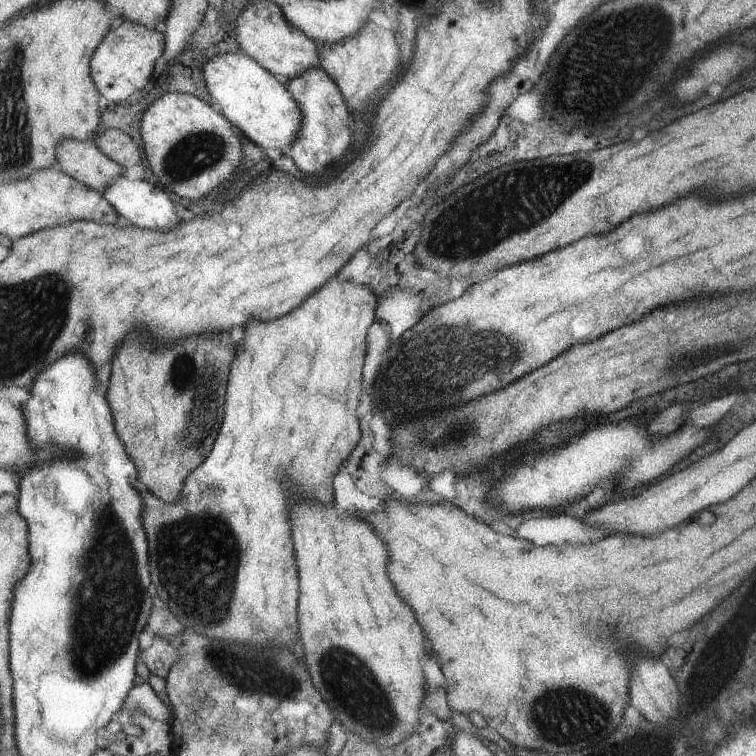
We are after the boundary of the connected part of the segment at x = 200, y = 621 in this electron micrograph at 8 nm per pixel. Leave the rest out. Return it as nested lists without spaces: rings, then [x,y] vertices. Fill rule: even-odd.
[[[329,280],[319,292],[315,292],[303,306],[293,310],[291,314],[273,320],[273,322],[251,322],[247,330],[247,338],[243,342],[243,350],[235,354],[235,364],[231,370],[231,384],[227,386],[227,418],[225,424],[217,436],[215,450],[199,466],[199,470],[193,470],[193,474],[185,480],[181,496],[185,500],[177,504],[167,504],[165,500],[157,498],[151,490],[141,492],[143,494],[143,522],[147,528],[147,538],[151,542],[151,576],[153,582],[161,594],[161,598],[167,602],[167,606],[183,620],[187,630],[199,632],[211,638],[221,640],[243,640],[243,642],[267,642],[269,638],[277,642],[293,642],[299,634],[299,622],[297,622],[297,600],[299,600],[299,572],[297,572],[297,556],[295,546],[291,538],[291,496],[293,490],[303,492],[305,498],[315,498],[323,504],[333,504],[337,490],[335,490],[335,478],[341,472],[341,466],[347,458],[351,458],[351,452],[361,442],[361,418],[357,414],[359,396],[361,396],[361,380],[363,380],[363,364],[365,364],[365,344],[367,344],[367,330],[377,324],[377,314],[381,308],[377,306],[379,298],[375,298],[373,290],[363,284],[351,284],[341,280]]]

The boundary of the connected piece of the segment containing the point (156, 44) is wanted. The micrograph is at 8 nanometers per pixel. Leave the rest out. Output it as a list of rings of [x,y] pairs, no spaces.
[[[125,20],[117,30],[109,32],[93,58],[93,78],[103,94],[105,104],[121,104],[127,102],[131,96],[143,92],[155,72],[157,60],[163,58],[167,50],[165,44],[167,44],[165,32],[151,30],[143,24],[129,20]]]

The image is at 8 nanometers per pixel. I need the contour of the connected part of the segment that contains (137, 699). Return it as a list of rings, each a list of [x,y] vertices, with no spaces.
[[[149,682],[137,686],[135,690],[131,690],[131,694],[129,694],[125,706],[123,706],[123,710],[117,714],[117,720],[121,720],[119,730],[127,732],[129,736],[143,736],[145,734],[145,730],[141,726],[135,726],[131,722],[131,710],[135,710],[135,708],[143,708],[149,718],[161,720],[161,722],[165,722],[167,718],[171,718],[169,712],[173,712],[167,706],[163,706],[161,698],[155,694],[155,690],[153,690],[153,686]]]

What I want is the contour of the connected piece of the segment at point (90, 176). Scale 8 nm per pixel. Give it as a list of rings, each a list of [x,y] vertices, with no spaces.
[[[65,140],[61,142],[57,154],[57,168],[61,172],[71,174],[79,182],[93,190],[99,190],[101,194],[107,194],[107,190],[111,190],[111,186],[119,178],[125,178],[125,166],[115,162],[109,154],[105,154],[95,144],[95,140]]]

